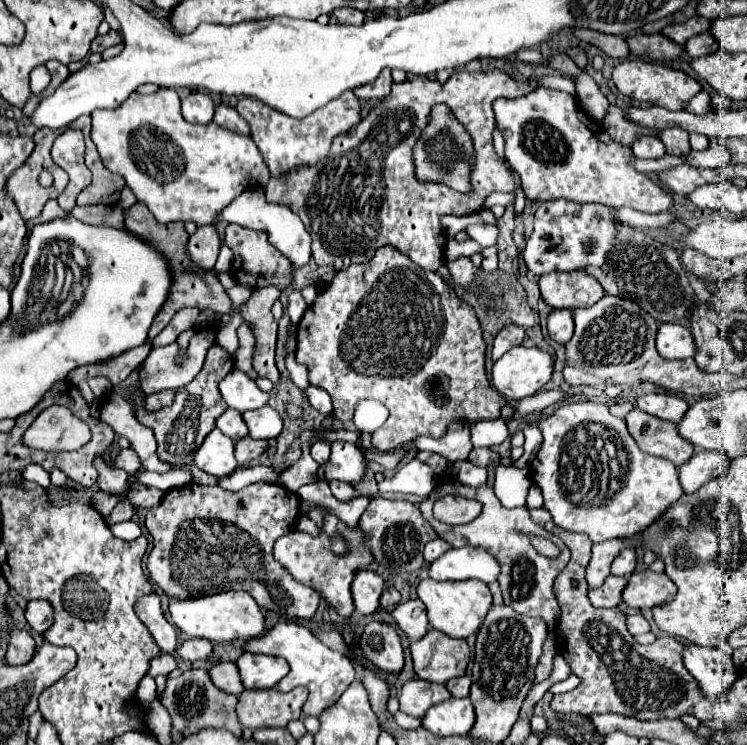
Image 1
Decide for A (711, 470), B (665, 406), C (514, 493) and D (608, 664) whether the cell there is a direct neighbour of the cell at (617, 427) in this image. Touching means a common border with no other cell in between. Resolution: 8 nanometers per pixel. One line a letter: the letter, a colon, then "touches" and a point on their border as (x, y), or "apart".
A: touches (680, 481)
B: apart
C: touches (530, 475)
D: touches (565, 528)

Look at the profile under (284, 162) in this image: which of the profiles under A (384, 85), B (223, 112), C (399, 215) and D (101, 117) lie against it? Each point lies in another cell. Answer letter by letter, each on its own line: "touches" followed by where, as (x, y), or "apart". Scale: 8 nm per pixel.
A: touches (357, 96)
B: touches (244, 120)
C: touches (324, 157)
D: touches (261, 155)

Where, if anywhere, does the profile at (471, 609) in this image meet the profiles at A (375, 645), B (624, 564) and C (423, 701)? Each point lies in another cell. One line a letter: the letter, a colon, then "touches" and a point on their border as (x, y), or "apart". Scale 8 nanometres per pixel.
A: apart
B: apart
C: apart

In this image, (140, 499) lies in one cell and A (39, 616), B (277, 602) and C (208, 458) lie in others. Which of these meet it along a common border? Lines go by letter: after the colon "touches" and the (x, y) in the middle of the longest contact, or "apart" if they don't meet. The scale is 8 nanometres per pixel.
A: apart
B: touches (159, 502)
C: apart

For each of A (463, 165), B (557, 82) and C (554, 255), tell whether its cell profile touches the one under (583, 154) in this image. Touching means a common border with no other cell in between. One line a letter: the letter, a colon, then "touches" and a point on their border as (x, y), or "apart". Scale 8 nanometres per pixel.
A: apart
B: touches (556, 90)
C: touches (578, 202)

